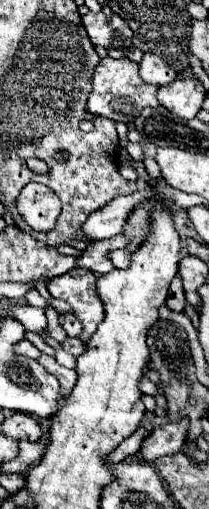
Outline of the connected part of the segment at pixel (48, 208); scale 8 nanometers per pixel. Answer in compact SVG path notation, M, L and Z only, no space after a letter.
M30 182L21 190L16 207L18 213L32 229L48 231L54 227L62 203L50 188L40 183Z

